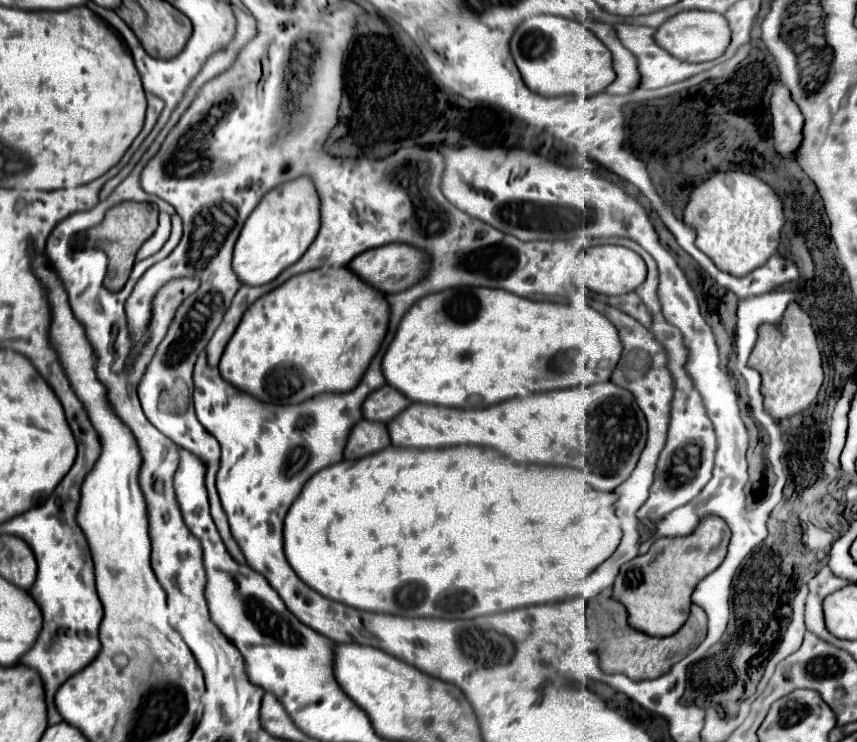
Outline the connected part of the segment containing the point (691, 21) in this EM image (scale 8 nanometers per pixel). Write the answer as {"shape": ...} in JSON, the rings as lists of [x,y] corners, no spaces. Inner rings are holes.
{"shape":[[[682,11],[674,17],[670,17],[666,23],[662,23],[654,33],[656,45],[660,45],[664,51],[672,53],[672,57],[688,63],[700,63],[700,61],[712,61],[724,53],[724,49],[730,43],[730,29],[720,13],[710,11]]]}

